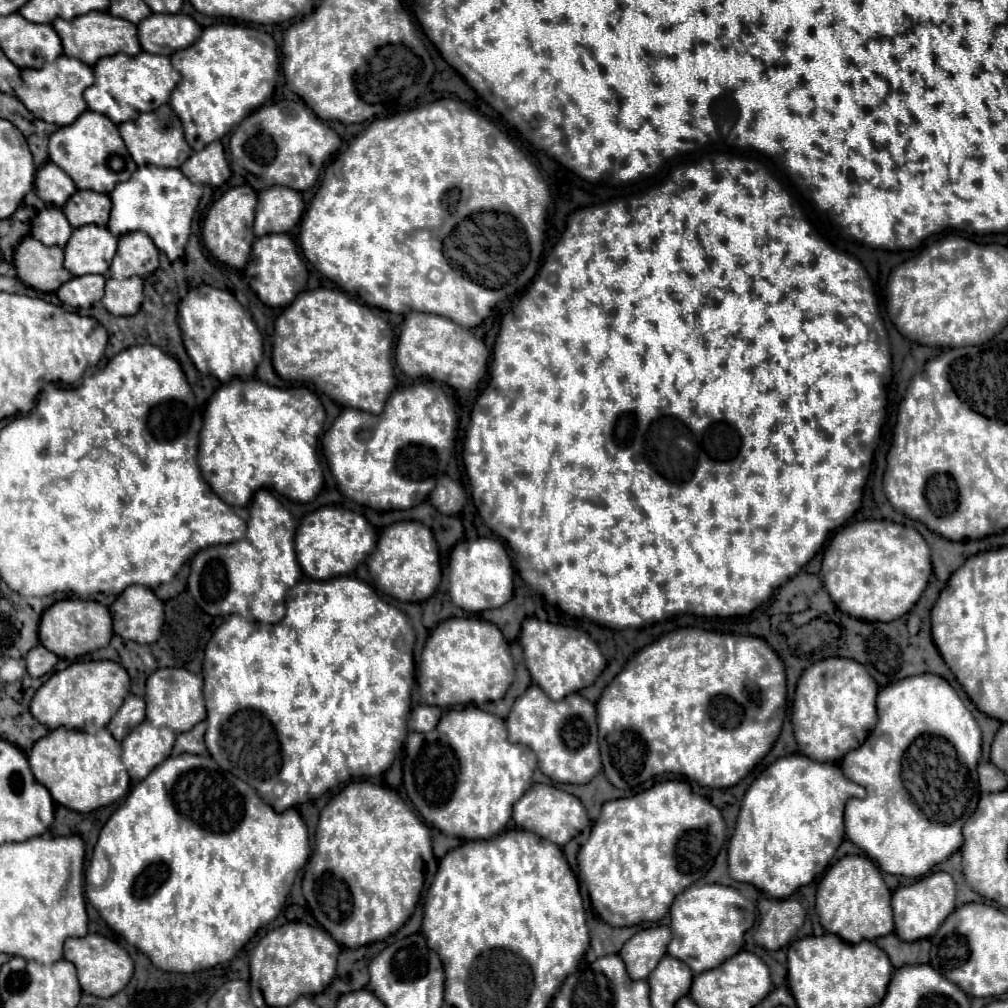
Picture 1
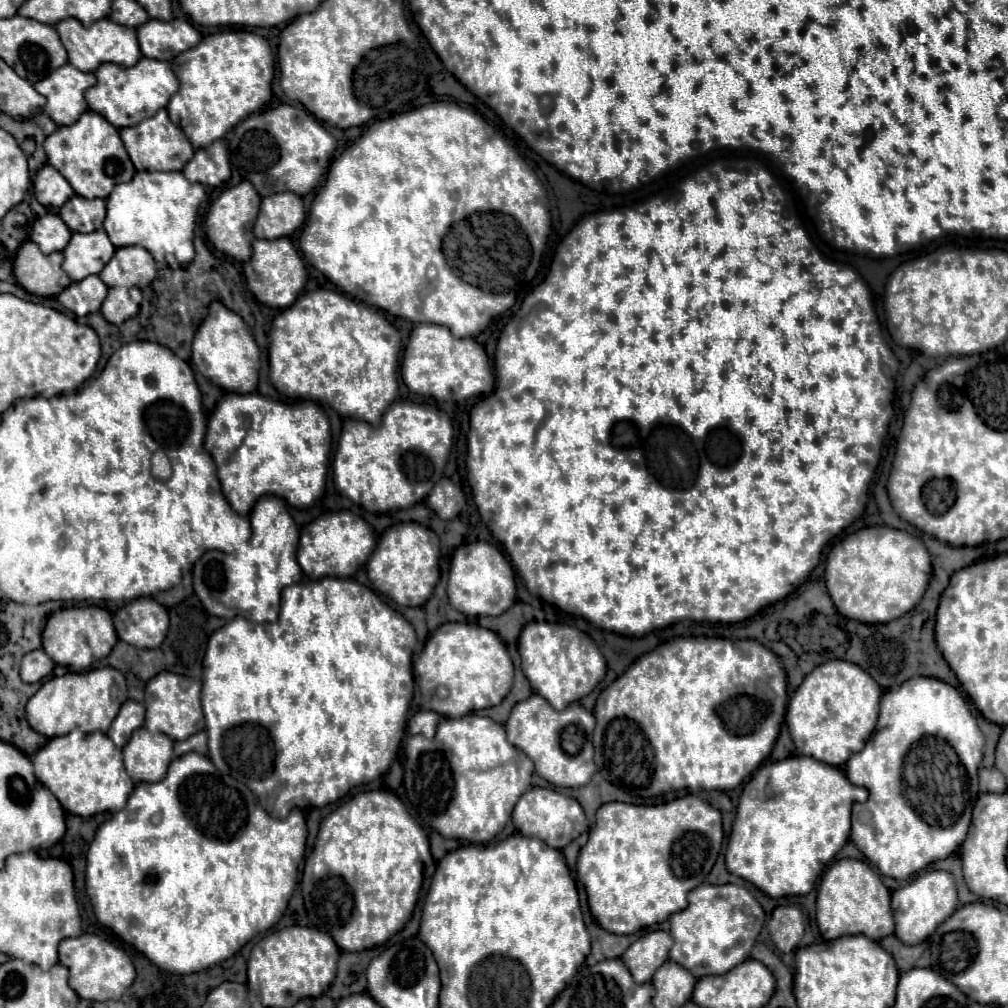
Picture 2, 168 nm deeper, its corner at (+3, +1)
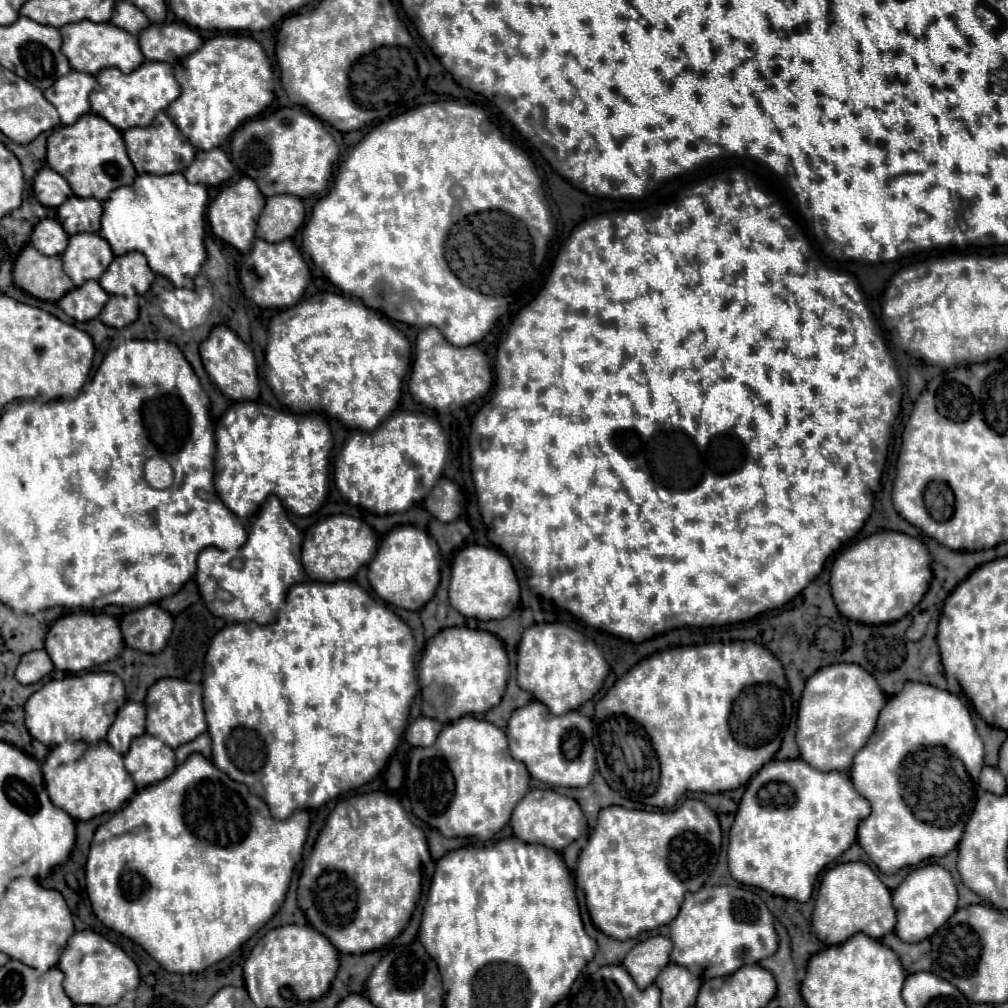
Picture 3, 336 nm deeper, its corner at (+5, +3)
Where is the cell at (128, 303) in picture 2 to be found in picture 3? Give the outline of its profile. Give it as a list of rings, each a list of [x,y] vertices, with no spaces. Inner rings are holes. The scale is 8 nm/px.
[[[110,295],[108,305],[102,309],[102,323],[122,329],[138,319],[139,300],[143,295]]]

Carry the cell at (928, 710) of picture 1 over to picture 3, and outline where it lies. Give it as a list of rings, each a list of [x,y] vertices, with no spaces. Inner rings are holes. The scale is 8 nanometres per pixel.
[[[906,683],[898,695],[888,699],[886,707],[880,713],[876,731],[868,739],[866,747],[856,753],[854,765],[850,769],[856,791],[872,805],[870,817],[858,827],[860,847],[884,873],[896,873],[902,867],[918,865],[930,857],[944,857],[948,851],[956,849],[966,821],[972,815],[976,803],[978,773],[982,767],[984,745],[962,701],[956,695],[934,685]]]

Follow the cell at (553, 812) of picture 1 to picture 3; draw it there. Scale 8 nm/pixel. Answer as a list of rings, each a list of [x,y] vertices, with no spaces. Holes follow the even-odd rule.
[[[532,789],[516,805],[510,819],[510,826],[514,835],[524,843],[540,843],[554,851],[562,851],[584,833],[586,819],[580,805],[574,799],[560,795],[552,789]]]

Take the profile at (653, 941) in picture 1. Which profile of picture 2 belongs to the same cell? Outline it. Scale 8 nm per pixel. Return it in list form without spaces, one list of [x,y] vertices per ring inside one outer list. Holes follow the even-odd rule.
[[[652,931],[634,941],[620,957],[636,983],[646,983],[652,973],[668,959],[668,949],[672,947],[672,937],[666,931]]]

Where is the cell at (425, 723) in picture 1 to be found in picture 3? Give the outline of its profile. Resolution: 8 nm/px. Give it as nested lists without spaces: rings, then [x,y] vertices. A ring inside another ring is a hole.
[[[418,717],[416,721],[412,721],[406,729],[406,741],[412,747],[430,747],[438,733],[442,731],[442,725],[436,719],[430,717]]]

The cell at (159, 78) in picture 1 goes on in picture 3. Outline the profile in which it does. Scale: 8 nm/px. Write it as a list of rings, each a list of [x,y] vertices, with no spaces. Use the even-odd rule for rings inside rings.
[[[144,61],[136,71],[128,75],[122,73],[120,69],[110,67],[110,69],[102,69],[96,75],[96,79],[106,99],[90,99],[92,113],[104,117],[110,125],[114,125],[120,131],[126,131],[130,127],[148,127],[154,121],[154,115],[158,111],[166,111],[168,105],[180,95],[180,87],[168,63]]]

